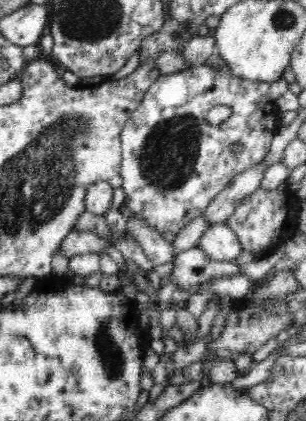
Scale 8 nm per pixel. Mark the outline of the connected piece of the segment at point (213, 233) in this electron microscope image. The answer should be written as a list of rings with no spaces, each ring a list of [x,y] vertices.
[[[212,224],[198,240],[198,247],[210,260],[224,261],[232,264],[242,250],[236,233],[226,224]]]

